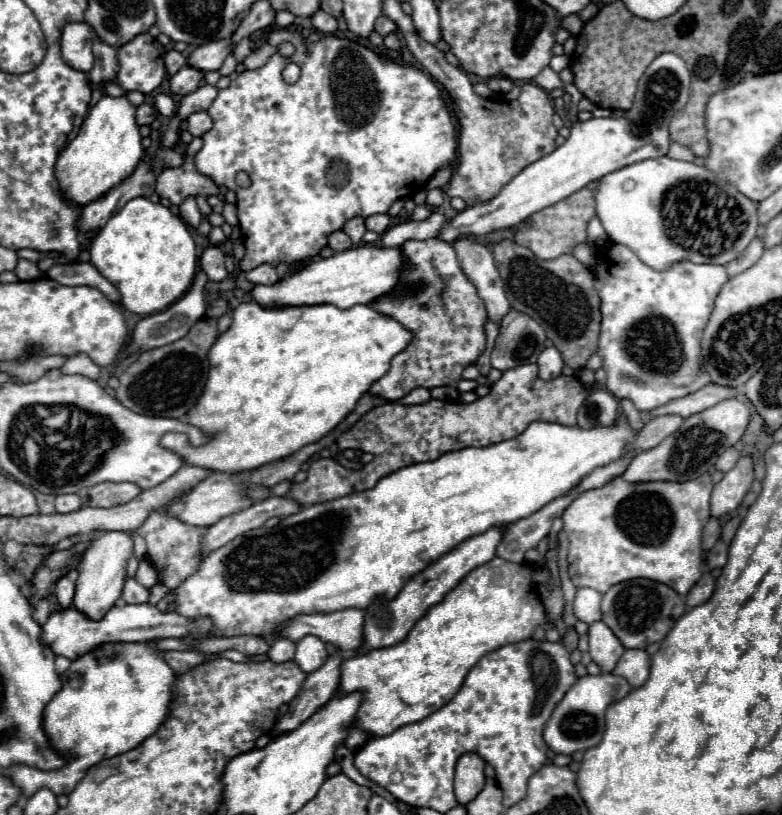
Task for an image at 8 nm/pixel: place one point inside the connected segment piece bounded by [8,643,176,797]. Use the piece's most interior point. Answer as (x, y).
(111, 699)

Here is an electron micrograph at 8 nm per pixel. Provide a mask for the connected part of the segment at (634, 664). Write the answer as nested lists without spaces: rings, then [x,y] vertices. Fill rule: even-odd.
[[[626,649],[620,663],[616,665],[616,675],[626,677],[628,683],[632,685],[632,689],[644,685],[644,681],[650,675],[650,655],[646,653],[646,649]]]

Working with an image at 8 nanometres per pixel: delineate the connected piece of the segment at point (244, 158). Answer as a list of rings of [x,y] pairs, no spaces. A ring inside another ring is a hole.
[[[278,29],[268,35],[268,43],[274,47],[278,47],[282,43],[292,43],[296,51],[292,57],[282,57],[280,53],[274,53],[264,67],[254,69],[254,71],[242,71],[226,89],[218,91],[218,97],[214,99],[214,103],[208,109],[208,115],[214,119],[214,127],[202,135],[204,145],[196,153],[198,171],[212,177],[212,181],[218,181],[218,185],[226,185],[228,189],[232,189],[238,195],[236,209],[238,209],[240,229],[242,229],[244,245],[246,245],[246,255],[240,261],[242,271],[250,271],[262,263],[268,263],[274,267],[278,267],[280,263],[286,263],[290,267],[304,263],[306,259],[310,259],[310,255],[318,255],[328,245],[328,235],[342,229],[342,225],[348,219],[352,219],[356,215],[368,217],[368,215],[376,215],[376,213],[388,213],[396,199],[418,193],[426,185],[426,181],[440,169],[440,163],[448,163],[448,159],[452,159],[452,161],[456,159],[456,135],[454,135],[450,111],[442,99],[438,83],[424,71],[414,69],[414,67],[402,67],[386,57],[380,57],[378,53],[366,49],[364,45],[360,45],[356,41],[340,39],[336,35],[326,35],[326,37],[322,37],[322,41],[318,41],[314,45],[304,45],[304,39],[298,33],[292,33],[288,29]],[[290,61],[296,61],[302,69],[300,79],[292,85],[288,85],[282,79],[282,71]],[[238,171],[246,171],[250,175],[252,185],[248,189],[242,189],[236,185]]]

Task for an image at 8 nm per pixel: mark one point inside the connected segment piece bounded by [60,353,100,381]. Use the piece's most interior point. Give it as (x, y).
(79, 364)

